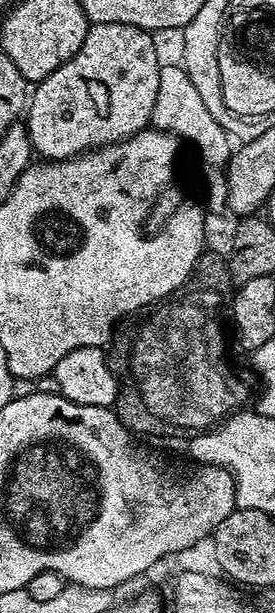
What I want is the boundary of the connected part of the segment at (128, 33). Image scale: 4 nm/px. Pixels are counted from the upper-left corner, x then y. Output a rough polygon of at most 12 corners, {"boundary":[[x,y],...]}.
{"boundary":[[91,24],[35,84],[41,160],[73,159],[151,124],[153,32]]}

